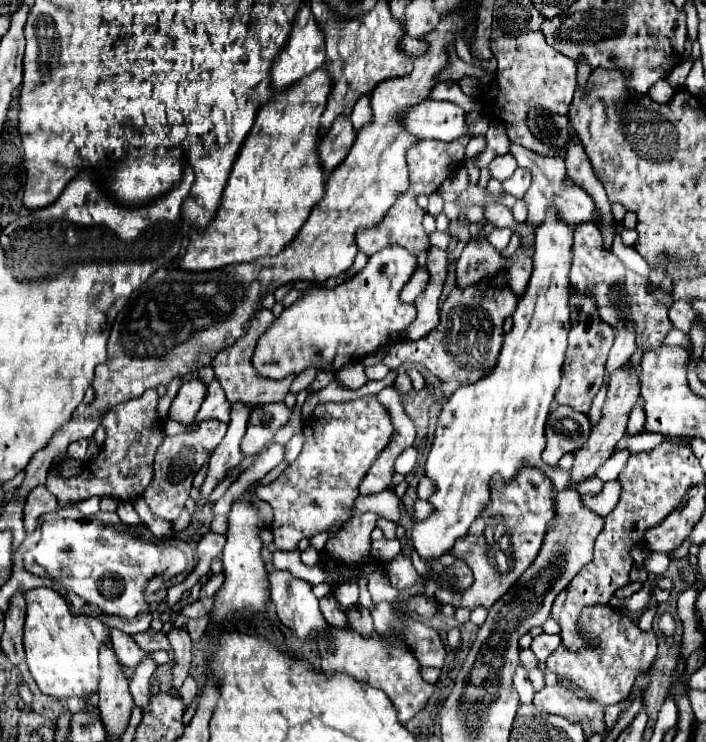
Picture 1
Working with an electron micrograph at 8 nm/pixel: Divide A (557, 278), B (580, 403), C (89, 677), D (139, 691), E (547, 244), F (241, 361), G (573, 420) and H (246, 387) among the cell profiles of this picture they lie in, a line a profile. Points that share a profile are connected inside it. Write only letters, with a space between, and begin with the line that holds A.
A E
B
C
D
F H
G

